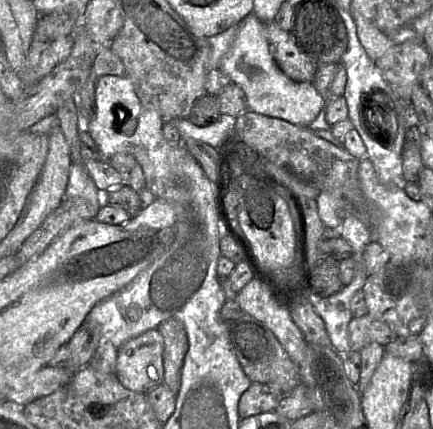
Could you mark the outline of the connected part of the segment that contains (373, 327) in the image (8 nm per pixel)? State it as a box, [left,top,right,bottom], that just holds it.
[348,315,398,352]

